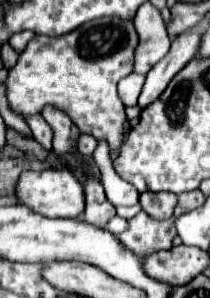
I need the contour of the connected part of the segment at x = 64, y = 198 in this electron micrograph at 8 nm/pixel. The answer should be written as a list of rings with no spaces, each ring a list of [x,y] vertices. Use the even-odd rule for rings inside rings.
[[[44,169],[40,173],[26,171],[18,181],[16,195],[22,205],[42,213],[44,217],[78,217],[84,211],[84,189],[70,169]]]

